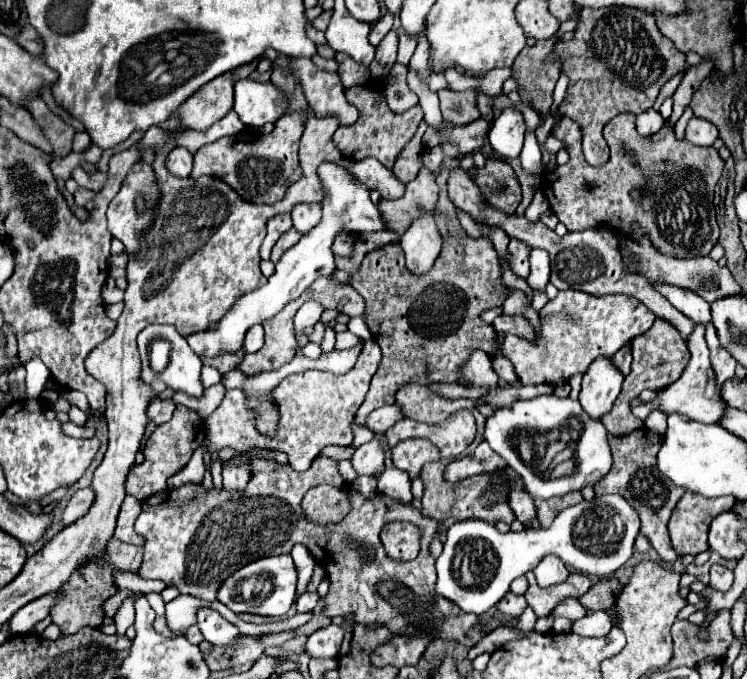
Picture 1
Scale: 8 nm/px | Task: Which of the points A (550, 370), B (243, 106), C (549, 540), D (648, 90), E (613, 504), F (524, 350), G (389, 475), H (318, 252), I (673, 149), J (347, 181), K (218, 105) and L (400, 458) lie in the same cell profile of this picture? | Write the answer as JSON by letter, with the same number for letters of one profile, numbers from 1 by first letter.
{"A":1,"B":2,"C":3,"D":4,"E":3,"F":1,"G":5,"H":6,"I":7,"J":6,"K":8,"L":9}

